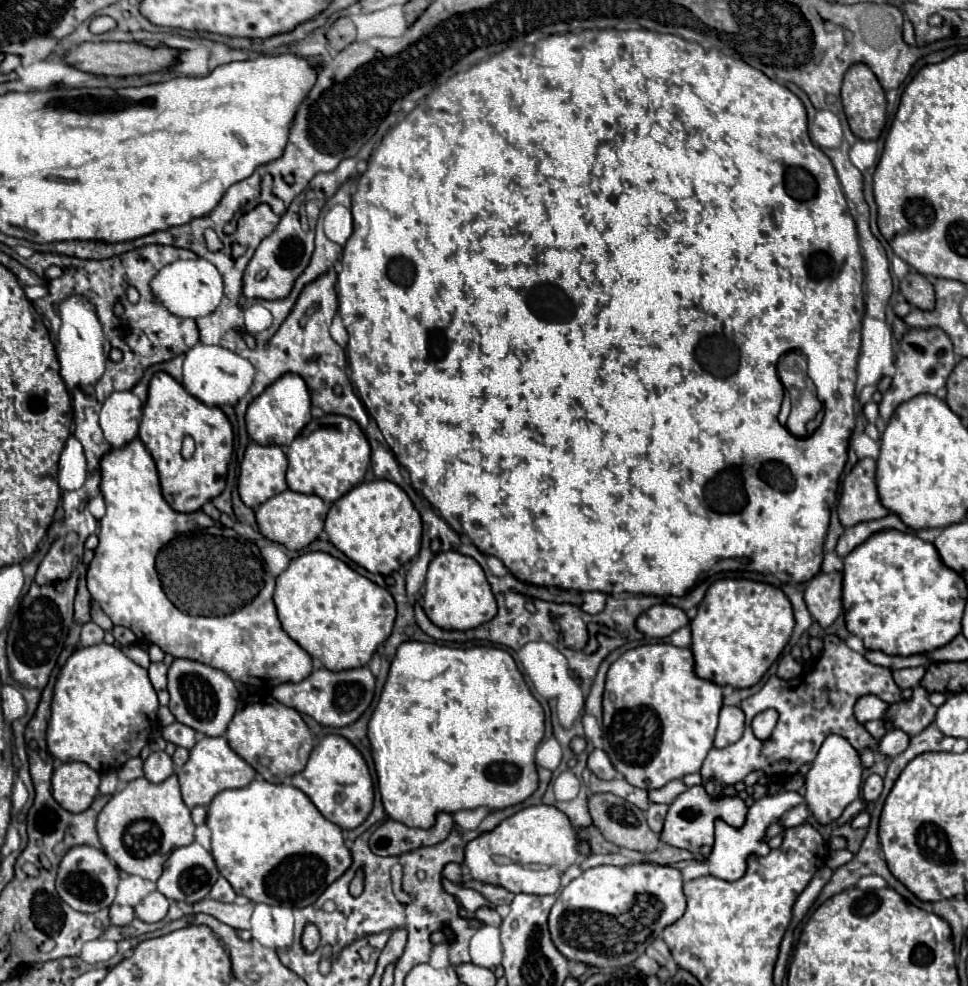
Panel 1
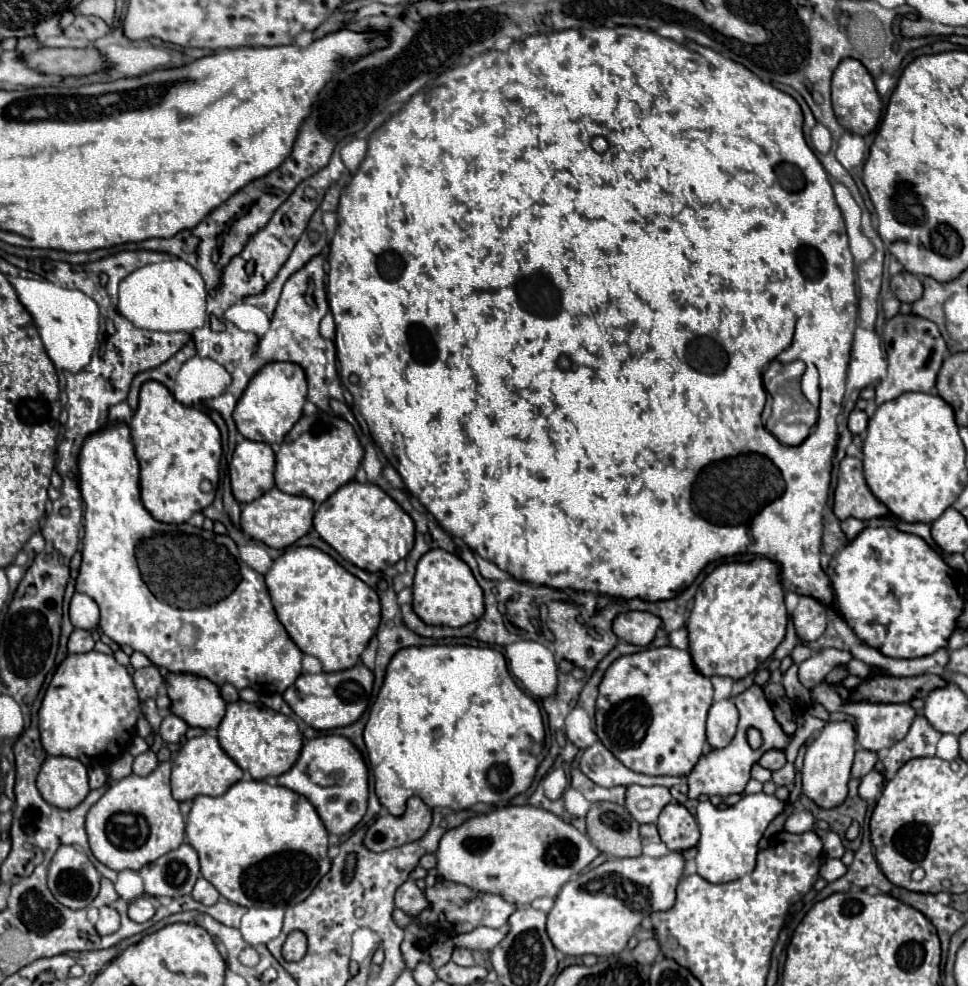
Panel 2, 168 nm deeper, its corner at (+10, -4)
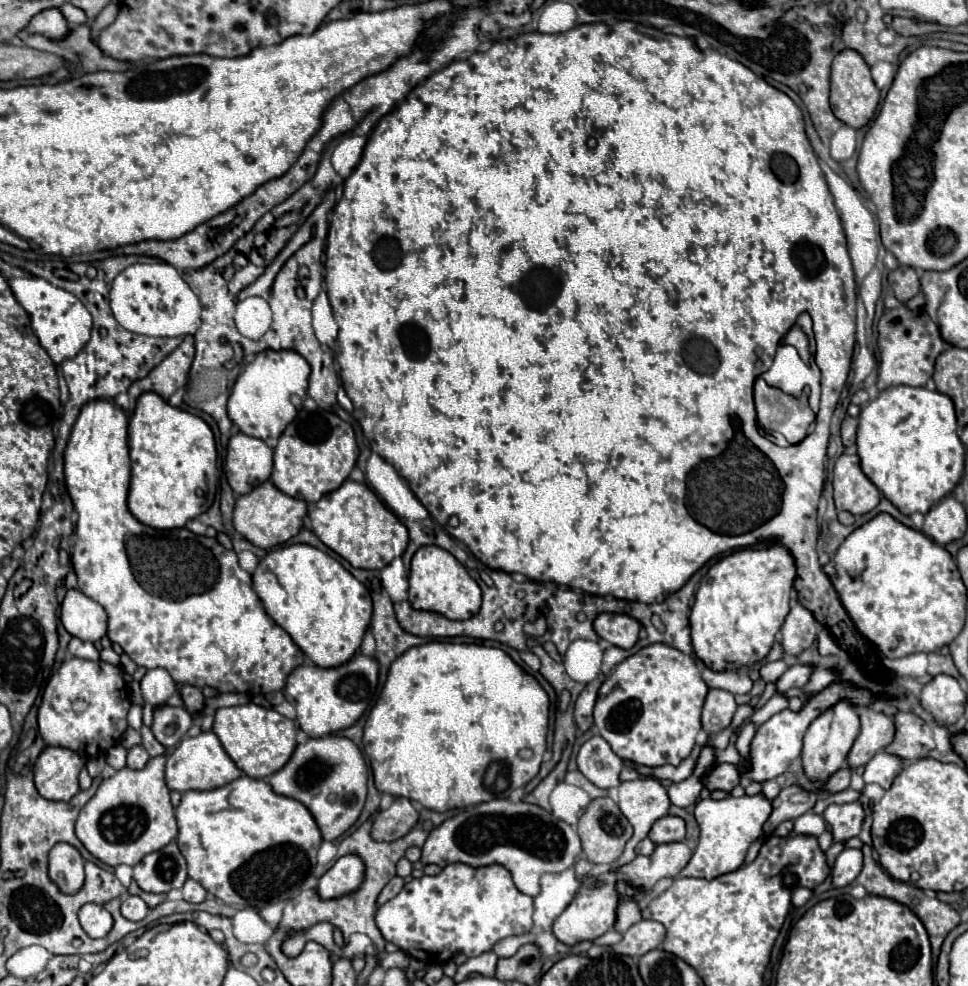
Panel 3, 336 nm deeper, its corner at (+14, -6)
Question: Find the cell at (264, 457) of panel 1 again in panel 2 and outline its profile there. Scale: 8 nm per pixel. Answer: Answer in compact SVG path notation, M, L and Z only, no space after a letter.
M243 440L237 444L233 452L233 460L229 464L229 478L233 496L237 502L253 502L275 486L273 482L275 470L275 452L265 442Z

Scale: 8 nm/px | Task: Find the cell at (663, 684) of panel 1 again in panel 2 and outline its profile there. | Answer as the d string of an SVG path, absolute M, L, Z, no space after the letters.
M648 647L617 658L607 668L599 686L595 732L633 772L687 776L705 748L705 718L711 702L711 680L695 670L689 650Z

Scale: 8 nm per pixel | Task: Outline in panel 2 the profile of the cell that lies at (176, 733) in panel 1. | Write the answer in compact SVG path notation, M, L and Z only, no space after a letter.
M169 714L169 716L165 716L163 718L163 722L161 722L161 726L159 726L159 734L161 734L161 738L165 740L165 742L169 742L169 744L175 744L175 742L179 742L179 738L187 732L187 722L183 720L183 718L179 718L179 716L175 716L175 714Z

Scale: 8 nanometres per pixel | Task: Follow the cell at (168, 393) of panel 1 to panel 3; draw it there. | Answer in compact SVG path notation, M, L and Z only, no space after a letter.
M143 392L137 400L129 422L129 452L131 452L131 488L129 510L145 526L171 530L183 528L187 520L197 518L213 504L217 492L217 448L211 428L195 414L171 406L155 392Z

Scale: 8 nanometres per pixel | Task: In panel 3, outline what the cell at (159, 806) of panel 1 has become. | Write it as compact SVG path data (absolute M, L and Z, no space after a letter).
M165 756L151 758L143 770L123 768L101 782L95 796L81 810L75 824L83 846L107 866L135 866L149 852L161 850L177 838L175 808L165 786Z

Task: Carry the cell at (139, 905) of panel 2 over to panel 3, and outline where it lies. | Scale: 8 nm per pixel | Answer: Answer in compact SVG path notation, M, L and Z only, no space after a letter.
M123 896L121 900L121 914L127 918L127 920L133 920L133 922L139 922L147 916L149 908L147 904L139 898L139 896Z

